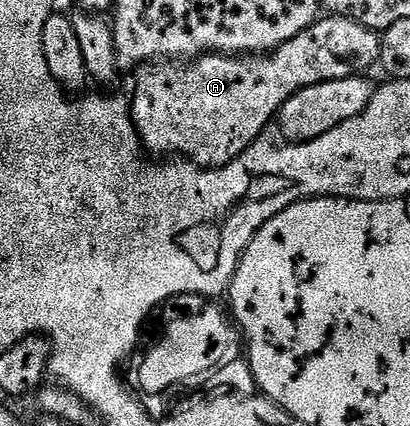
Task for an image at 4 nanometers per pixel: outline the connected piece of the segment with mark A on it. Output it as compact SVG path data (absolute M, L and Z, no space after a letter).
M322 16L317 22L313 22L307 30L300 32L300 36L292 36L279 50L273 51L269 56L264 54L203 54L193 60L158 60L153 64L146 64L137 71L138 83L134 86L134 98L132 97L132 113L134 126L138 130L138 136L142 140L143 147L154 156L181 156L183 159L198 163L203 168L217 168L226 166L232 160L236 160L250 147L253 142L263 137L262 129L275 121L276 115L283 104L296 92L308 88L312 84L320 84L328 80L344 80L367 73L369 66L377 67L382 56L382 40L377 30L369 30L364 24L360 24L351 18L339 18L337 16Z

